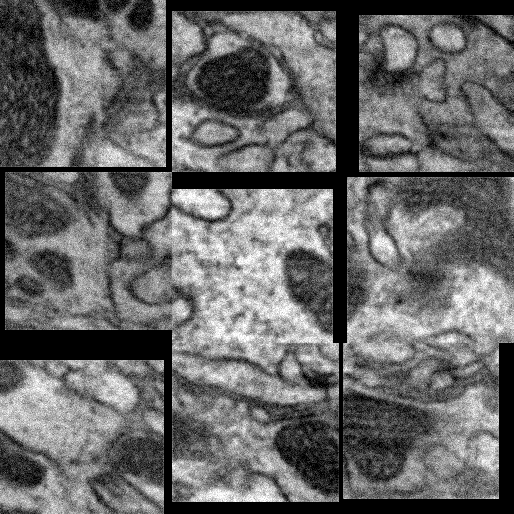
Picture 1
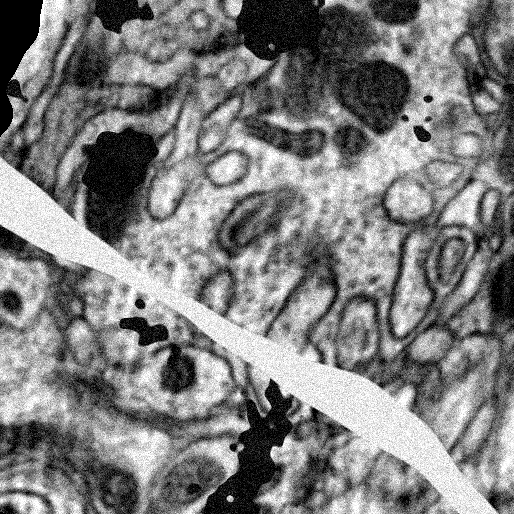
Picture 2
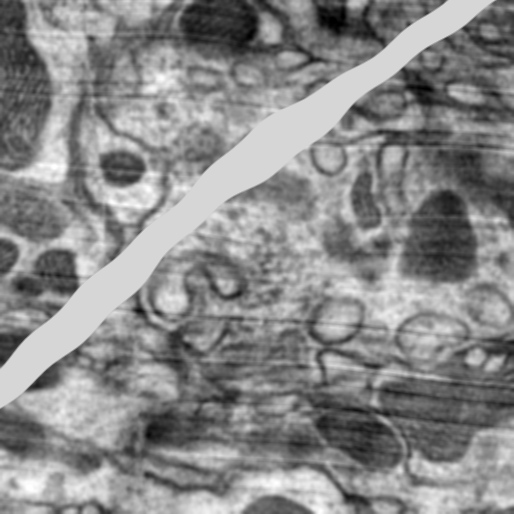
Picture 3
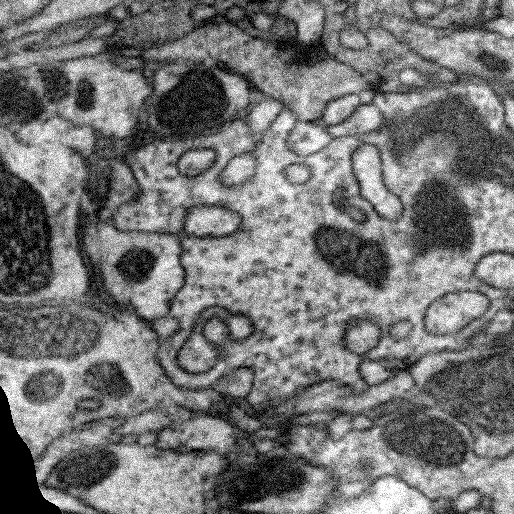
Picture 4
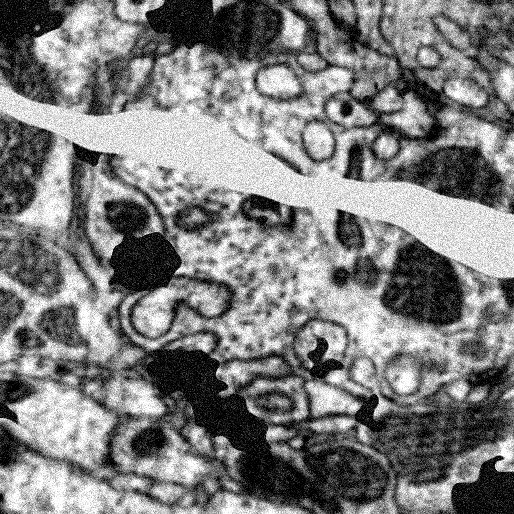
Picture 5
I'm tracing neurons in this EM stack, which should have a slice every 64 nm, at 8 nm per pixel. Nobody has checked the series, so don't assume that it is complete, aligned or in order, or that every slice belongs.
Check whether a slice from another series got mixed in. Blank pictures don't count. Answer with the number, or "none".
none

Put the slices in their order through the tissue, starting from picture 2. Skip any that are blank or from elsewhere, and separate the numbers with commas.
2, 5, 3, 4, 1

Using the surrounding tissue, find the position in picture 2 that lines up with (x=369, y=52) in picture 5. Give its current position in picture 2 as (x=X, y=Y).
(x=175, y=82)

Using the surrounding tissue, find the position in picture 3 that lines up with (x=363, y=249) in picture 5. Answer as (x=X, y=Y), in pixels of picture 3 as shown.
(x=380, y=224)

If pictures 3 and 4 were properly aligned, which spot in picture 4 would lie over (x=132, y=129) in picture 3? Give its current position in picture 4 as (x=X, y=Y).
(x=136, y=223)

